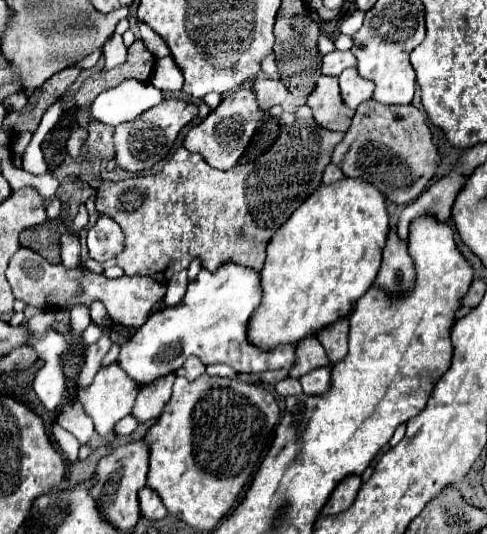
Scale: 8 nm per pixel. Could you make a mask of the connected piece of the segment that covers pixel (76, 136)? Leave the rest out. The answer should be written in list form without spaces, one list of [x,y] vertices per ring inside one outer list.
[[[77,127],[77,129],[71,131],[71,135],[67,139],[67,151],[69,151],[71,157],[77,157],[79,155],[85,139],[87,139],[87,131],[83,127]]]

